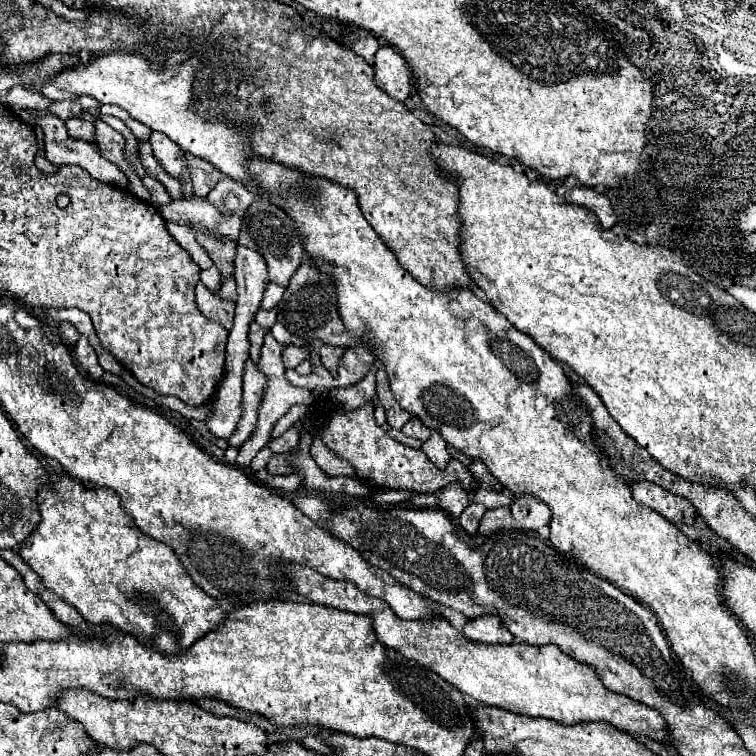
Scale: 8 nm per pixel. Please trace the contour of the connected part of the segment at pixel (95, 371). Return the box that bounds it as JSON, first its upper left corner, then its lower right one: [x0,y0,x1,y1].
[73,336,103,380]

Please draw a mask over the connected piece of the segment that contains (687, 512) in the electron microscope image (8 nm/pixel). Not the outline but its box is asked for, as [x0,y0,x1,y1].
[631,484,694,524]

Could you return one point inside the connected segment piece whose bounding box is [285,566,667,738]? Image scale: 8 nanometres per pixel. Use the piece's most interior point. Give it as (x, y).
(540, 681)

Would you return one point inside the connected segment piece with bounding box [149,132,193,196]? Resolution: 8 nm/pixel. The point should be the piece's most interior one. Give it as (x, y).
(172, 158)

